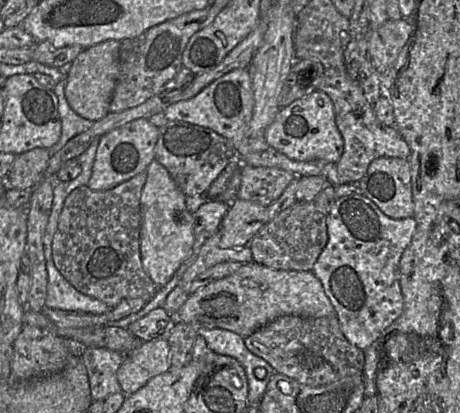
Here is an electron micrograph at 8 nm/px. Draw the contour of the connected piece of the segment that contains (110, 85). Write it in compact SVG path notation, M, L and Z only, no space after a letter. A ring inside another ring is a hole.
M108 40L84 49L71 63L66 76L65 96L79 116L96 122L110 112L110 104L119 74L120 42Z

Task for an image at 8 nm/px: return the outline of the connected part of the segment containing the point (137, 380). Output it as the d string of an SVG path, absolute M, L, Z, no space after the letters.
M166 340L142 341L132 352L127 353L117 370L117 379L126 395L135 393L150 379L169 371L170 347Z

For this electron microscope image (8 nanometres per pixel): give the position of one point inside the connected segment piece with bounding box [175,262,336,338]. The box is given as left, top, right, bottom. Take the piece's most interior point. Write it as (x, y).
(255, 295)

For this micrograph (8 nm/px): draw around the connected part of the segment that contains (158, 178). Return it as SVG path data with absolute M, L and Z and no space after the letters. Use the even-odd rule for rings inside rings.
M153 160L146 169L146 182L140 198L140 254L146 274L158 287L165 286L187 261L195 241L195 219L186 206L186 195L168 170Z

